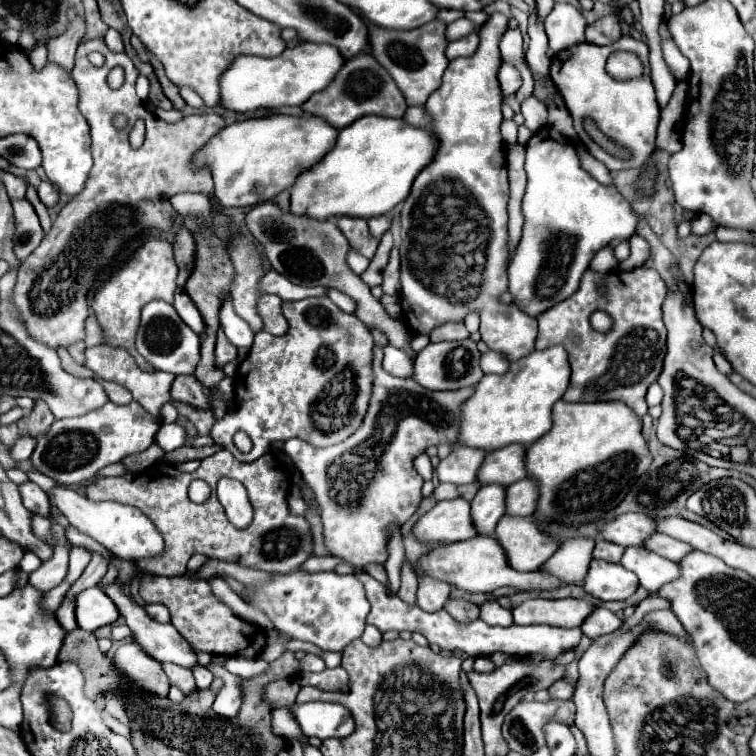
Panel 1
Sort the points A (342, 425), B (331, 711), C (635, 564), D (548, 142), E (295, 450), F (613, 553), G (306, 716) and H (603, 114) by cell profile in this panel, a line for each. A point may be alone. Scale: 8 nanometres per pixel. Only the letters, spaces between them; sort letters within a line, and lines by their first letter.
A
B G
C
D
E
F
H

